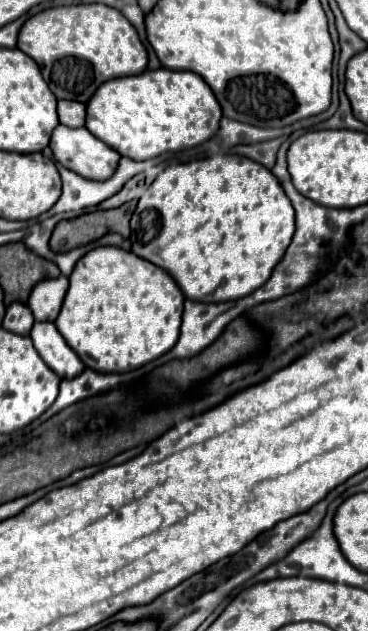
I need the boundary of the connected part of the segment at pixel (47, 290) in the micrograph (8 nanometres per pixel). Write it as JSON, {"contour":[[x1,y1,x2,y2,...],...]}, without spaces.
{"contour":[[63,275,57,279,37,283,27,301,35,321,55,321,61,311,67,289,69,289,69,281]]}

